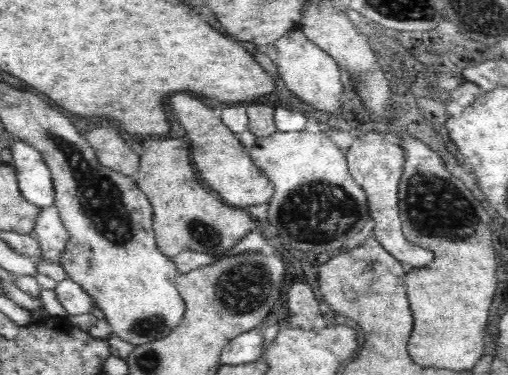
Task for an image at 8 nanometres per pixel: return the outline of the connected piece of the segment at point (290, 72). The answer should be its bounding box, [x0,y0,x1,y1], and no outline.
[275,29,343,117]

